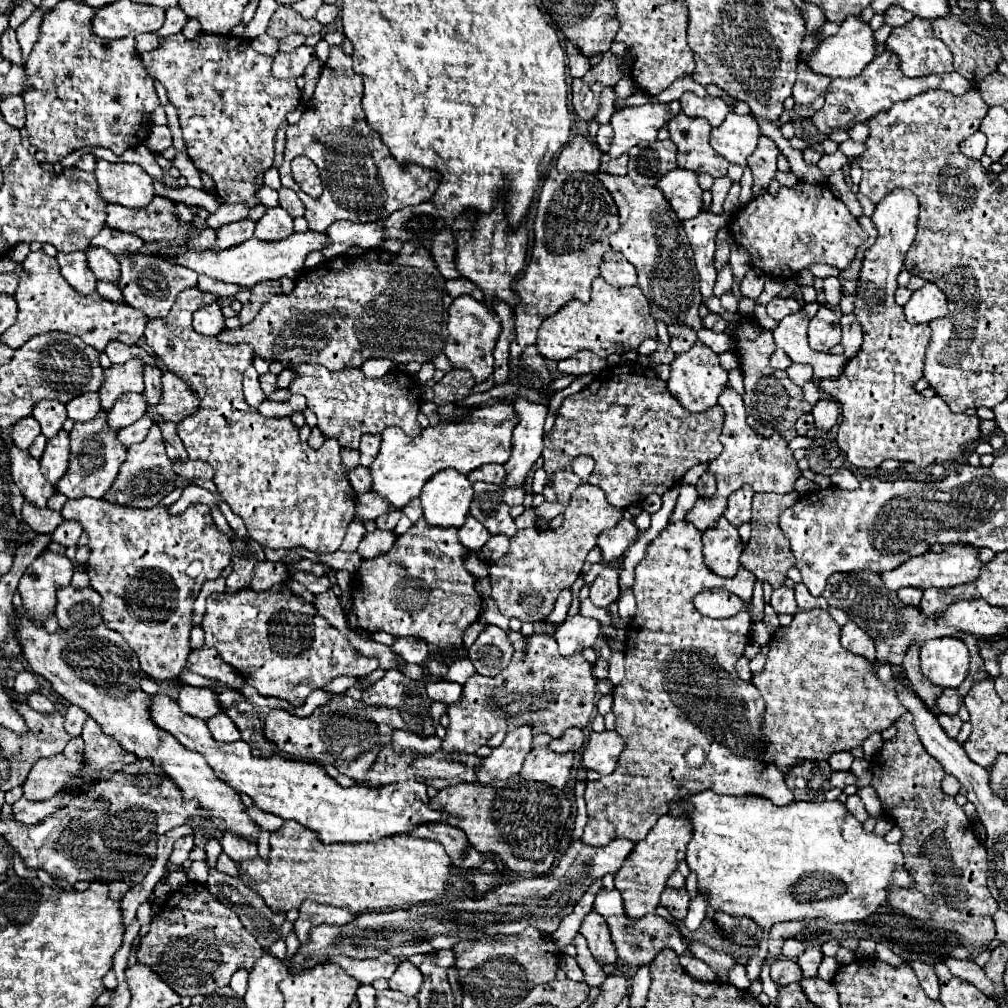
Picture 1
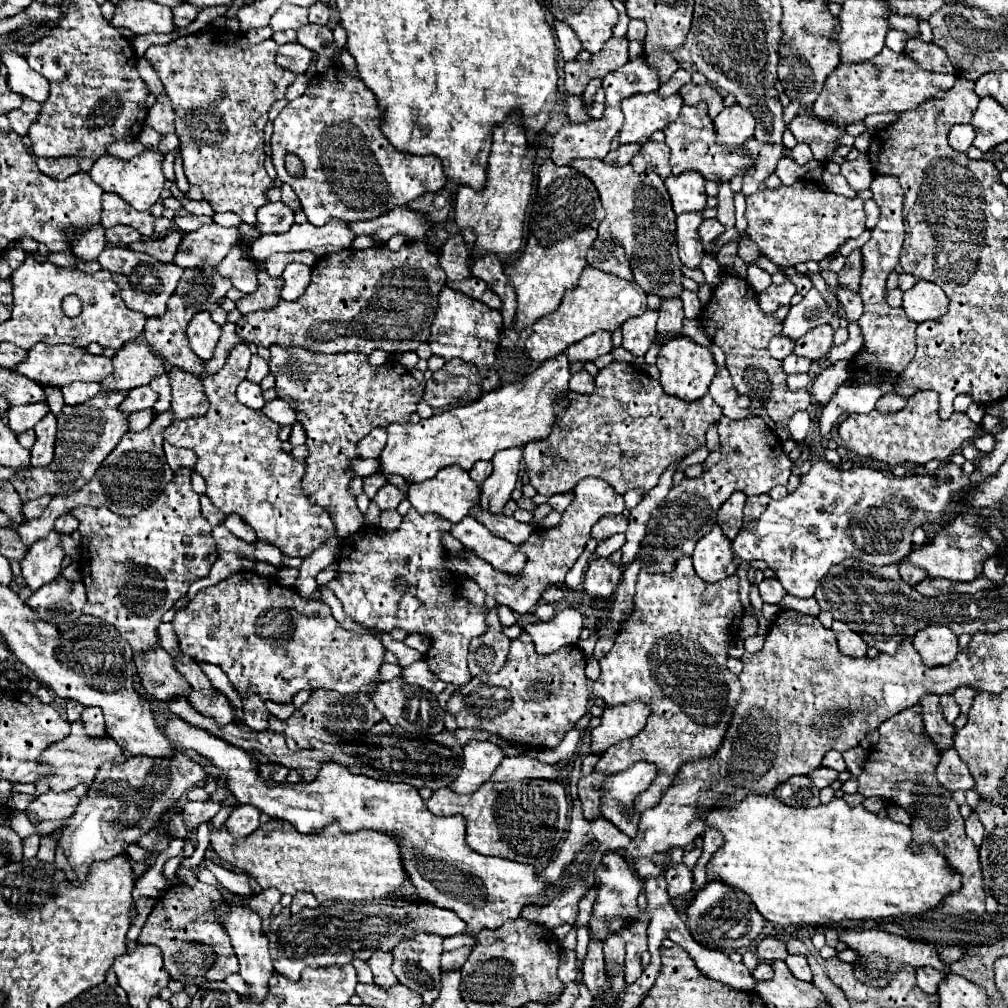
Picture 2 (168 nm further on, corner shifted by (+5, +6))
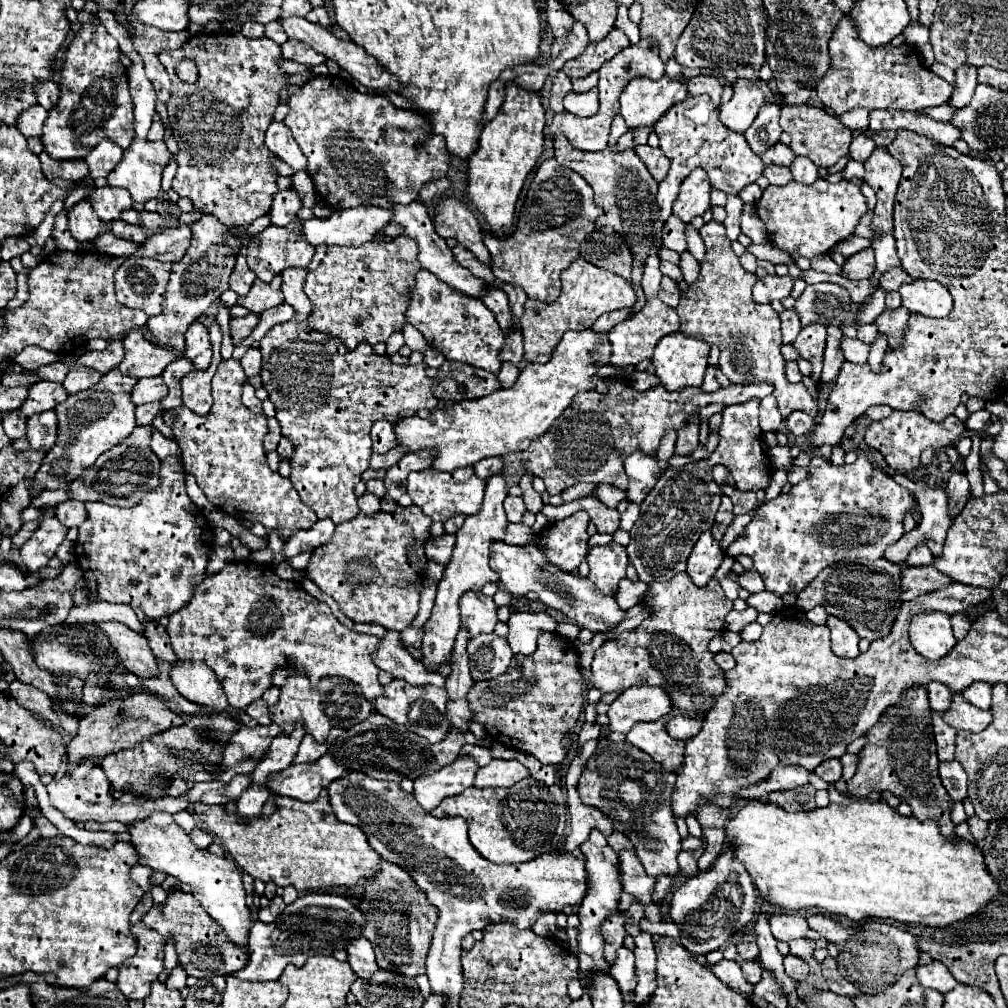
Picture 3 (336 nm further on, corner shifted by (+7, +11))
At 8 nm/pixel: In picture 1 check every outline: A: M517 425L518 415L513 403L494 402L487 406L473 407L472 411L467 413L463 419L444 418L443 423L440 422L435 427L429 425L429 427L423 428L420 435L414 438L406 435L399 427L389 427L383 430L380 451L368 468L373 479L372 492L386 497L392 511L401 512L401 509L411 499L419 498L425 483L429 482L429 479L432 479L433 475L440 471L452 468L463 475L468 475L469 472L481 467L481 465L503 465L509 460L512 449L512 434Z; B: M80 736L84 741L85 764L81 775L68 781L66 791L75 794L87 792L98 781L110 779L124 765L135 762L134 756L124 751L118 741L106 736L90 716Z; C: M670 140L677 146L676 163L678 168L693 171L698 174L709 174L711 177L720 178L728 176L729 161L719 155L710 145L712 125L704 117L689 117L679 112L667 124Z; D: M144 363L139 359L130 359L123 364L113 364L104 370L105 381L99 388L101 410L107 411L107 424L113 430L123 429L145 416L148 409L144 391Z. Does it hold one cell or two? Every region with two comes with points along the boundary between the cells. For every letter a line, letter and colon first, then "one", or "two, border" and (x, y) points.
A: one
B: one
C: one
D: two, border (141, 392), (130, 391), (121, 394), (106, 410)

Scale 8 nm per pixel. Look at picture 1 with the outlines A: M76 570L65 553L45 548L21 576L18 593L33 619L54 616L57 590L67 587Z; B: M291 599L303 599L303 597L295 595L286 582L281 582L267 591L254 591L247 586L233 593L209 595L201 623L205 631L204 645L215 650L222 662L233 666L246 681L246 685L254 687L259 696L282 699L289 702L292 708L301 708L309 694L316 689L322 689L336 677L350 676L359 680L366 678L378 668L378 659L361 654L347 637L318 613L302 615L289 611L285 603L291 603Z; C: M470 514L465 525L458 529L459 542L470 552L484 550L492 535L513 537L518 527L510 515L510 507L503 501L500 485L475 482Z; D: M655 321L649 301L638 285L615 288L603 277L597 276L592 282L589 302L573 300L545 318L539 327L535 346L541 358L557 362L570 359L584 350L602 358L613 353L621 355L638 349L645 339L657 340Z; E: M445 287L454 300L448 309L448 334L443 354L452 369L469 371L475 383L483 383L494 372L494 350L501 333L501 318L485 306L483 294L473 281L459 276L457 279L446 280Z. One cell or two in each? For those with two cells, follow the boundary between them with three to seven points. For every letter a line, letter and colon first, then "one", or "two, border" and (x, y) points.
A: one
B: one
C: two, border (469, 514), (481, 523), (492, 534)
D: one
E: two, border (454, 299), (460, 294), (469, 294), (482, 301)

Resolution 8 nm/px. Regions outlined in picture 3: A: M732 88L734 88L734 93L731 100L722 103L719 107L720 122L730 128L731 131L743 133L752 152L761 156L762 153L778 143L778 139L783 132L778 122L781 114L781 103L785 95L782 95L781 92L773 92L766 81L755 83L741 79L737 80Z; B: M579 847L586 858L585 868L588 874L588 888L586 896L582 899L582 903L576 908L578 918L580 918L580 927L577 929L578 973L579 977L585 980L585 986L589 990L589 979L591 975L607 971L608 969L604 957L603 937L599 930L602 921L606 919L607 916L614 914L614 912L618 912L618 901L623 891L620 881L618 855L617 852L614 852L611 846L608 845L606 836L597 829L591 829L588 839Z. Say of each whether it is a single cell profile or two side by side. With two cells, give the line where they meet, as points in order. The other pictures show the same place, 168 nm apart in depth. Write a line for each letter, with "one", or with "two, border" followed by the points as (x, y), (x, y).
A: two, border (780, 105), (770, 102), (764, 104), (757, 111), (751, 123), (742, 132)
B: one

